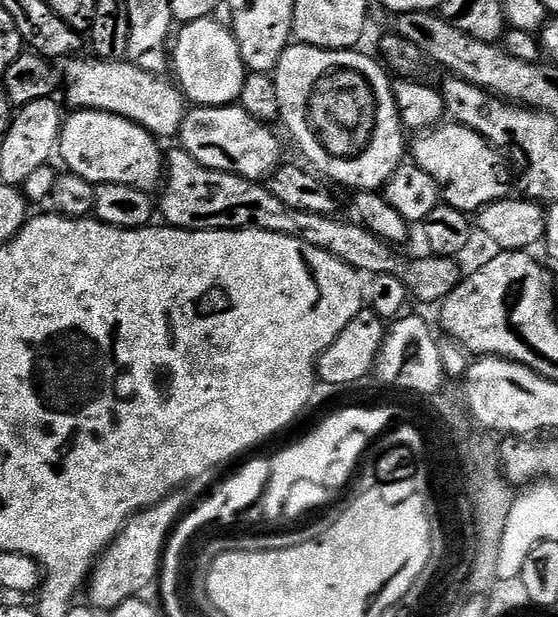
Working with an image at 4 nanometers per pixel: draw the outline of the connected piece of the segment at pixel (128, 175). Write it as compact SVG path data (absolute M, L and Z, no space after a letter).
M76 110L64 121L64 128L60 131L59 159L64 159L64 164L71 175L78 178L86 178L86 182L94 185L121 184L122 186L134 186L145 190L159 185L166 176L166 156L158 145L157 137L151 132L140 128L134 122L130 122L121 116L115 116L109 112L94 112L91 110Z

